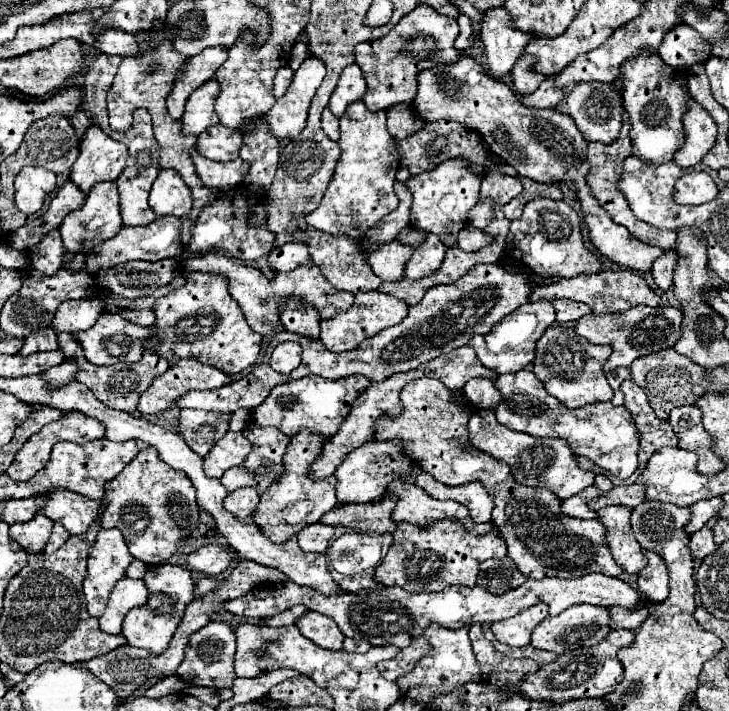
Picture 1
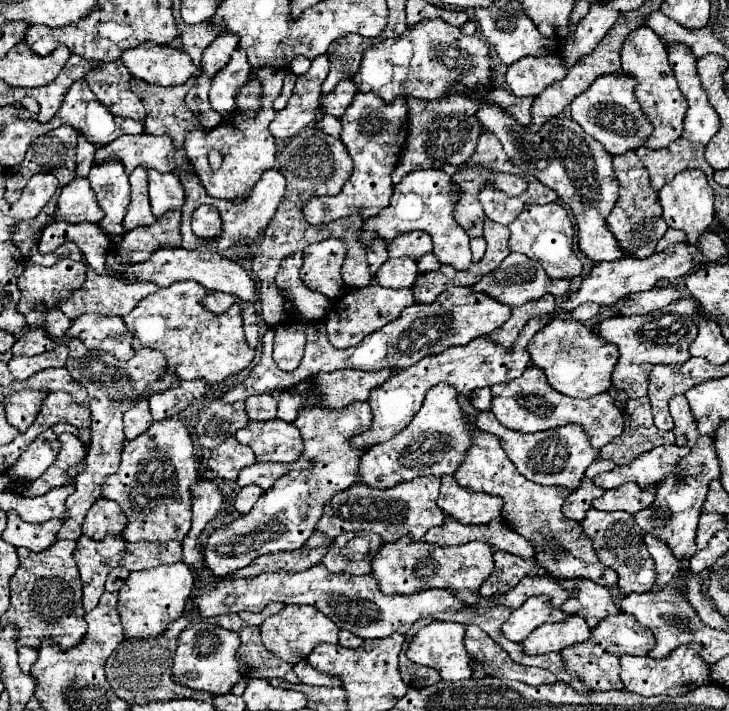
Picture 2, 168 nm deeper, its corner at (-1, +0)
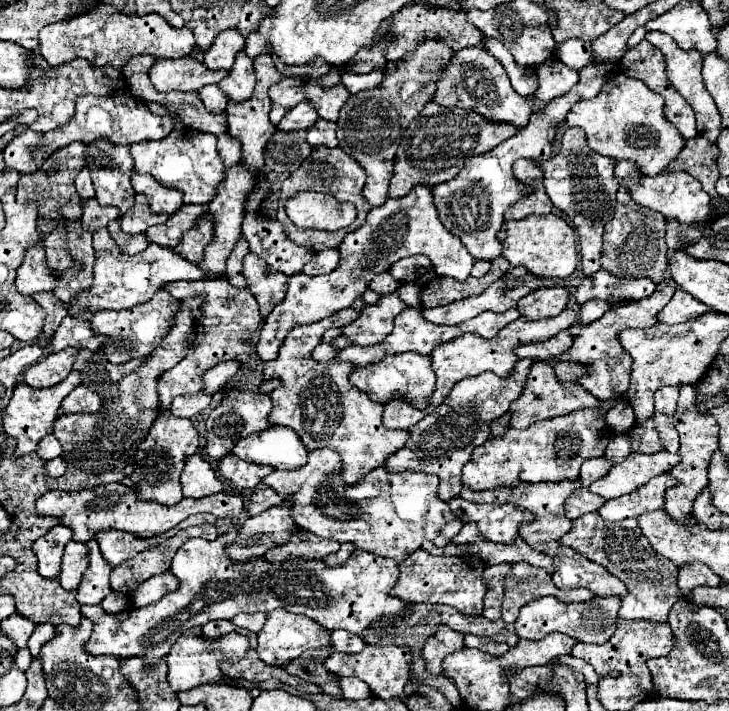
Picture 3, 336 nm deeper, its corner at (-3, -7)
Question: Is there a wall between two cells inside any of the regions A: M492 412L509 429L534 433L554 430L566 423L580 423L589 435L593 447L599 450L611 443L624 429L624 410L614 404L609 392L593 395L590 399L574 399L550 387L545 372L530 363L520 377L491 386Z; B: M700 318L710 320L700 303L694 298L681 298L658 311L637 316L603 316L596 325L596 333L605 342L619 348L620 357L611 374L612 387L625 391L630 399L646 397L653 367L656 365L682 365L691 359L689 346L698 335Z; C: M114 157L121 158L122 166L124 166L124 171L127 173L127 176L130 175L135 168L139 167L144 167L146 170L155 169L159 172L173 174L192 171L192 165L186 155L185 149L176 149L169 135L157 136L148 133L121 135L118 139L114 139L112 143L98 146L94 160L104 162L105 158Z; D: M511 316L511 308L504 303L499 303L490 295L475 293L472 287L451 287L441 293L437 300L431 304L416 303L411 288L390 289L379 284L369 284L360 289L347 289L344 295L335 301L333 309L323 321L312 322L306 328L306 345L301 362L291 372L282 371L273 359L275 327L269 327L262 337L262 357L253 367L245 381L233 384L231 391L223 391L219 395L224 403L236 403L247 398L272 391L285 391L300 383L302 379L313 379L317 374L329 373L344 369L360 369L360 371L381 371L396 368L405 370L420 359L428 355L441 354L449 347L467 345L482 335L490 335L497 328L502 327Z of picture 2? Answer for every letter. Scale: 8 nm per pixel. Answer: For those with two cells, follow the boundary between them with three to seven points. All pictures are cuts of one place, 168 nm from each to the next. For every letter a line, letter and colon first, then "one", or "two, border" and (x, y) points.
A: one
B: one
C: one
D: two, border (415, 302), (353, 346), (336, 348), (328, 340), (323, 321)

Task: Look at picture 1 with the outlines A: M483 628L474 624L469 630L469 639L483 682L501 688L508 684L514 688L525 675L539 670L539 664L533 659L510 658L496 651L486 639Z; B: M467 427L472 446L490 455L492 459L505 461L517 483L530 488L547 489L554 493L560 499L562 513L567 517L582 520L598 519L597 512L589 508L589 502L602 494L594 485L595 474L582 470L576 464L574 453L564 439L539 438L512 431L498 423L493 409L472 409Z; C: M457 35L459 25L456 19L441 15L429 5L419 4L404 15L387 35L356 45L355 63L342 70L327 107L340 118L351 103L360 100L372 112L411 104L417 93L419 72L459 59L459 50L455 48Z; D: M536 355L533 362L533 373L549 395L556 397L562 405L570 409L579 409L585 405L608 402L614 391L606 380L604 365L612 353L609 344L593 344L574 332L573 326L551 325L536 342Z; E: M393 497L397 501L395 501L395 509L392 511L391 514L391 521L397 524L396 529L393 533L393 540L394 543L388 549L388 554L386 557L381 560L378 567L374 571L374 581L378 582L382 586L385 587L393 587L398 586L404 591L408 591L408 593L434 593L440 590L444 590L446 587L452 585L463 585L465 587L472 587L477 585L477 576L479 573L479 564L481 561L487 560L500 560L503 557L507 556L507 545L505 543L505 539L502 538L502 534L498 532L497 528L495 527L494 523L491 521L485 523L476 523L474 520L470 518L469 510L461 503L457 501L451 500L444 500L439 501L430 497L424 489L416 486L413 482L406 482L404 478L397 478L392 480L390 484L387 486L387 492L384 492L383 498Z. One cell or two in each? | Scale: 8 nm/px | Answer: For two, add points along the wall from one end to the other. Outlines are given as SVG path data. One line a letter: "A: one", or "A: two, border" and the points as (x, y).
A: one
B: two, border (593, 485), (591, 484), (560, 501)
C: two, border (355, 63), (359, 67), (367, 87), (361, 100)
D: one
E: two, border (397, 524), (406, 521), (428, 526), (434, 521), (450, 517), (474, 534), (496, 530)

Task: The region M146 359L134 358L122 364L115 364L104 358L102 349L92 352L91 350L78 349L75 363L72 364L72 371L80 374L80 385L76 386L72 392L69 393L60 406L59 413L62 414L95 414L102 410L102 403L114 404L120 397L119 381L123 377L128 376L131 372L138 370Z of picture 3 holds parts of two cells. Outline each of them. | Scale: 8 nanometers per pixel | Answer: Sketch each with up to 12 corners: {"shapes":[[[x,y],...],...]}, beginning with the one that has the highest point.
{"shapes":[[[78,349],[72,371],[80,385],[114,404],[119,381],[138,370],[141,357],[115,364]],[[78,385],[60,406],[62,414],[95,414],[102,398]]]}

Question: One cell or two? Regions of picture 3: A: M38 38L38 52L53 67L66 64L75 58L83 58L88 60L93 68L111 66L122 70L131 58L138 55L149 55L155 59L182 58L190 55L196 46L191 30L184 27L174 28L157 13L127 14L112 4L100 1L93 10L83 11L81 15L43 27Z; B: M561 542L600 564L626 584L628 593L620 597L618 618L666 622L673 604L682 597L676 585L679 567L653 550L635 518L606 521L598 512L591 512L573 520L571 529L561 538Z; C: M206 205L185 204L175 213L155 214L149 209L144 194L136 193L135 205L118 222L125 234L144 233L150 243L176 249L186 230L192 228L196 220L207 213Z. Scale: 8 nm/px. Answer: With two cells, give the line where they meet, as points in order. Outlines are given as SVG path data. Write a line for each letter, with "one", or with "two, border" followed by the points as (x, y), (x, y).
A: one
B: one
C: two, border (169, 215), (162, 223), (151, 225), (144, 233)

